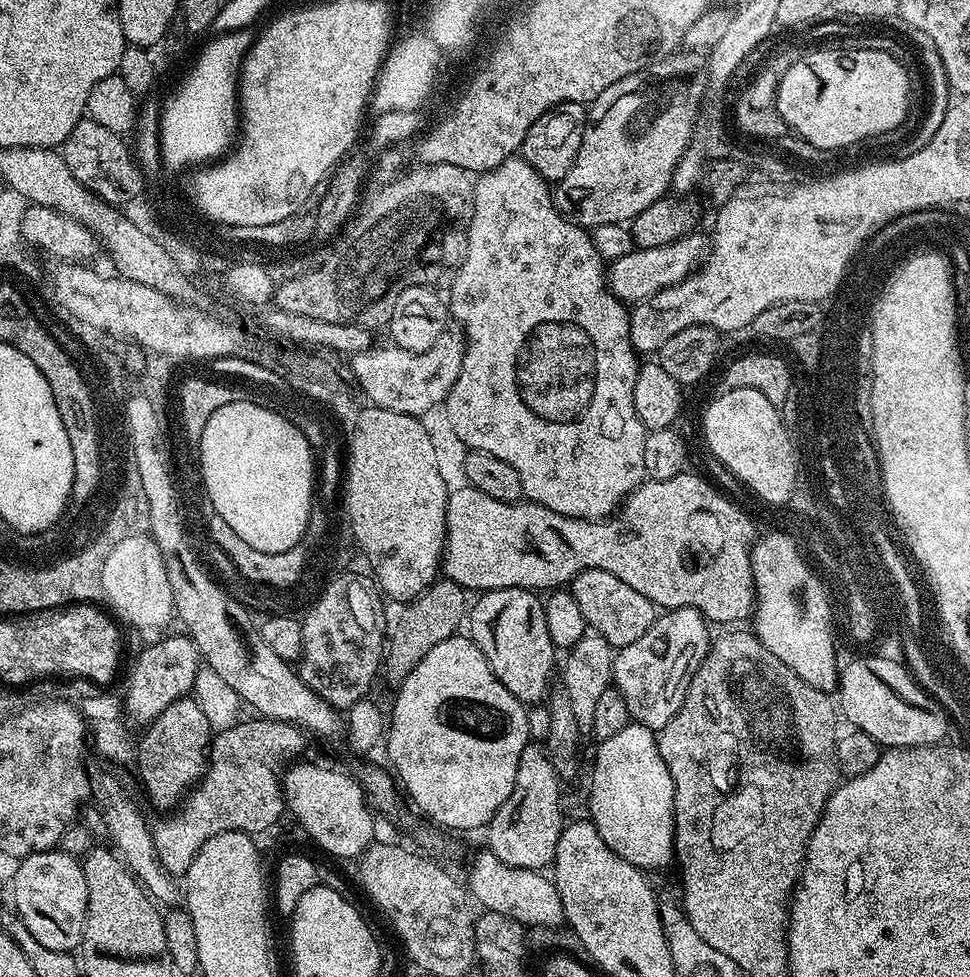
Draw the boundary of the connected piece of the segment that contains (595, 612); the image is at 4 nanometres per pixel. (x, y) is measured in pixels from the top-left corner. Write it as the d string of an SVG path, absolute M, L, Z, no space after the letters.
M606 570L579 572L572 580L570 591L589 629L595 635L606 638L606 642L610 642L616 650L625 648L630 642L638 642L638 638L650 630L658 615L656 605L646 598L646 594L638 594L638 590L626 586L622 578L614 578L614 574Z

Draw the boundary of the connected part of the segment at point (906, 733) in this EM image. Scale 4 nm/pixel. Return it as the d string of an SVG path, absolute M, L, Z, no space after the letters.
M859 660L857 664L851 663L851 667L840 670L840 683L838 685L838 708L849 720L853 729L870 734L885 749L889 748L922 748L939 744L950 732L950 727L944 723L941 716L936 716L934 710L926 710L924 704L917 704L917 692L912 692L908 684L908 676L902 675L901 668L896 664L888 664L888 660Z

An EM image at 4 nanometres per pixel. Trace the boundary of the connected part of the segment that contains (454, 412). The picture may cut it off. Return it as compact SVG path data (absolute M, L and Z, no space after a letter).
M519 155L511 156L506 162L502 162L498 166L494 166L489 172L483 173L475 181L472 189L472 201L470 204L470 215L467 217L466 225L468 224L468 249L464 252L464 260L459 261L458 267L455 269L456 277L452 280L452 293L447 293L446 303L450 309L450 316L453 321L456 320L461 324L464 337L464 357L462 358L462 368L458 374L458 380L454 382L454 386L450 390L450 394L442 405L442 412L448 415L448 424L452 427L452 432L465 444L465 449L474 452L485 452L493 455L494 458L500 458L504 462L508 462L510 466L518 472L518 477L521 479L523 495L527 497L531 503L541 504L546 506L546 510L554 510L558 514L566 514L570 518L582 518L583 520L602 520L605 516L612 515L617 508L623 504L625 498L635 490L638 485L644 483L646 479L644 467L646 440L648 432L644 427L644 423L638 418L638 410L634 410L634 382L638 378L638 370L640 369L641 361L638 359L638 353L632 347L632 339L630 338L630 312L624 301L617 298L613 294L612 289L608 287L606 279L606 262L598 254L598 250L592 241L592 233L589 229L584 228L581 224L576 224L568 219L557 210L556 201L554 199L553 189L550 187L549 181L542 178L542 174L538 174L538 170L534 170L534 166L530 166L530 162L526 162Z

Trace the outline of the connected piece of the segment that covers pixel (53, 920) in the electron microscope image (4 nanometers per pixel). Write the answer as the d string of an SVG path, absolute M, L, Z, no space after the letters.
M35 852L23 857L11 873L15 883L14 912L46 950L75 953L84 937L86 874L83 863L68 852Z

